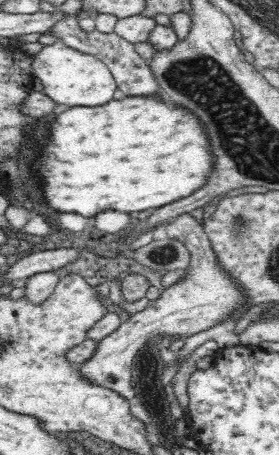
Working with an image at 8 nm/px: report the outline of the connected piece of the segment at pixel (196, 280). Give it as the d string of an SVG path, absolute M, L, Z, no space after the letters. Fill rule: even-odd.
M184 213L172 219L165 229L168 236L176 237L188 246L191 258L188 267L190 277L163 290L159 298L150 300L142 311L122 322L114 333L99 339L96 355L92 355L86 363L80 364L80 370L86 378L118 392L133 402L135 392L130 384L130 369L133 359L146 343L158 342L162 337L181 338L196 335L218 323L218 320L223 320L234 308L243 304L239 287L227 277L227 273L220 270L202 224L197 223L190 213Z

